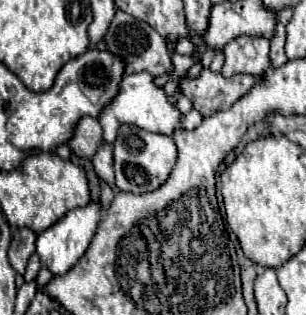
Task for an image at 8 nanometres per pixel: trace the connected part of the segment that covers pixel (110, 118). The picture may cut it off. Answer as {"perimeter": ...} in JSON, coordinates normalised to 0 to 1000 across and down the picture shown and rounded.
{"perimeter":[[[484,225],[412,238],[405,257],[399,257],[399,276],[392,276],[392,295],[379,302],[373,327],[359,340],[346,340],[333,352],[333,365],[320,371],[320,384],[327,384],[333,410],[340,410],[340,448],[346,454],[373,454],[379,416],[386,416],[386,403],[399,390],[444,397],[458,410],[523,422],[523,429],[562,429],[588,403],[588,378],[595,378],[595,359],[556,321],[556,308],[542,302],[536,276],[503,263],[503,244]]]}

